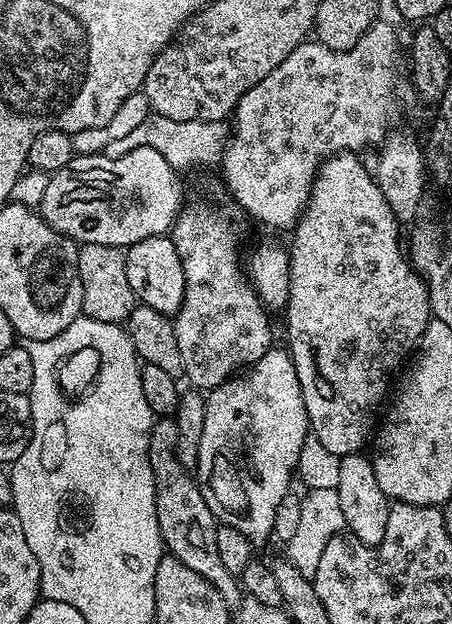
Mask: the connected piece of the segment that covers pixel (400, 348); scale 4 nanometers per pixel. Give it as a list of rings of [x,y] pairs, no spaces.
[[[340,153],[323,160],[319,170],[315,173],[311,185],[311,195],[299,216],[299,222],[293,228],[295,236],[292,237],[291,243],[289,242],[289,297],[285,308],[285,316],[287,315],[287,344],[285,347],[291,356],[297,373],[297,381],[303,390],[310,434],[317,441],[321,441],[321,445],[325,445],[325,449],[329,449],[329,453],[340,457],[362,452],[366,443],[368,446],[377,427],[377,416],[388,398],[387,386],[391,383],[391,374],[399,366],[402,368],[404,366],[403,358],[407,354],[410,356],[418,348],[419,338],[425,333],[425,329],[433,317],[429,305],[427,282],[413,266],[412,260],[405,254],[405,247],[399,244],[401,224],[396,219],[393,209],[389,207],[389,201],[385,201],[374,174],[363,168],[363,163],[359,158],[360,156],[355,153]]]

